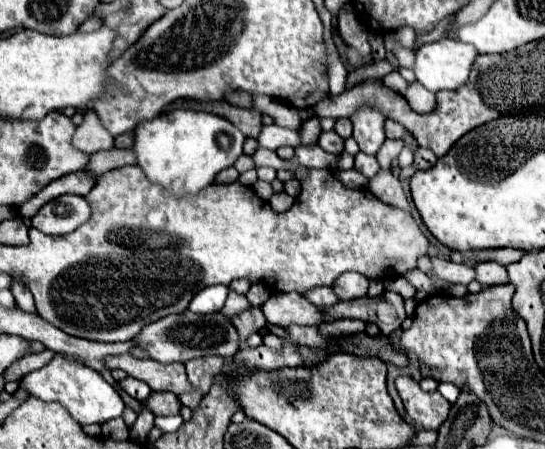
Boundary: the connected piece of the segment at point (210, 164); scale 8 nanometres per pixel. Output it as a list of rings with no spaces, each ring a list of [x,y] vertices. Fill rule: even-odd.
[[[171,109],[159,113],[153,121],[141,121],[133,129],[133,151],[137,167],[153,181],[161,185],[165,193],[173,197],[197,195],[201,189],[215,181],[215,175],[231,167],[243,153],[245,137],[227,119],[193,109]]]

